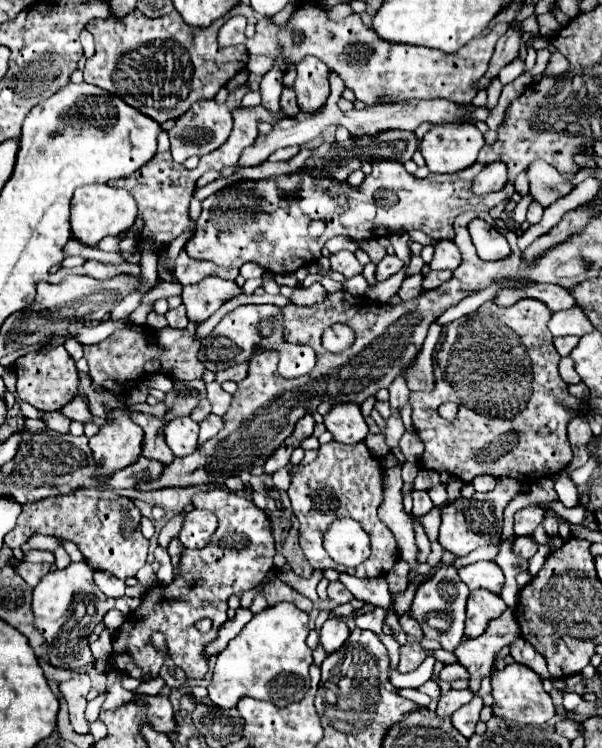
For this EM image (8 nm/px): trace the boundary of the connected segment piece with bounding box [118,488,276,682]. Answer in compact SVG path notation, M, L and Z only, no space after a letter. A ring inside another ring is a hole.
M210 490L210 492L196 492L194 494L194 506L202 508L202 510L210 510L218 516L218 530L212 536L212 542L202 548L202 550L188 550L182 548L182 560L180 560L180 572L174 576L174 582L170 586L154 586L144 594L144 602L142 606L120 626L120 638L126 640L126 650L128 656L132 658L132 666L126 668L126 672L132 678L138 678L142 682L148 682L152 678L158 676L158 670L164 662L164 656L150 644L150 636L154 632L162 632L166 636L166 646L168 652L174 654L174 664L178 668L184 670L184 674L188 678L204 678L208 672L208 660L204 658L204 648L214 642L218 638L218 630L222 628L222 624L228 620L226 616L226 602L232 595L244 597L244 602L252 602L258 593L257 586L266 578L266 574L272 570L272 558L276 554L274 548L274 538L272 538L272 526L270 520L266 516L266 512L262 508L258 508L252 500L238 496L230 490ZM202 618L210 618L212 620L212 630L210 632L200 632L196 628L196 622Z

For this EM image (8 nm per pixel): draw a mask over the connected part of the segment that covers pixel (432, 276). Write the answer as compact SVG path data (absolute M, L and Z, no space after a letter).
M430 270L426 276L424 276L424 280L422 280L422 290L426 292L426 290L434 290L434 288L438 288L442 282L446 282L446 280L450 280L450 272L436 272L436 270Z

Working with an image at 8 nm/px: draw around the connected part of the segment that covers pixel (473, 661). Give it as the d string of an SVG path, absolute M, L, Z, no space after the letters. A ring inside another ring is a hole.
M506 610L502 616L490 622L488 630L472 640L462 640L462 644L454 650L458 664L462 664L470 674L470 688L476 694L482 678L492 674L492 666L500 648L512 644L520 638L514 610Z

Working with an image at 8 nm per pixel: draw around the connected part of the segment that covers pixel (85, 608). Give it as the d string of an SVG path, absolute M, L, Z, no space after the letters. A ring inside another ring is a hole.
M72 562L66 570L48 572L32 594L34 626L44 636L48 646L48 662L54 668L78 670L94 666L98 660L92 656L88 646L88 636L94 632L96 624L102 622L110 608L106 596L94 584L94 570L86 562Z

